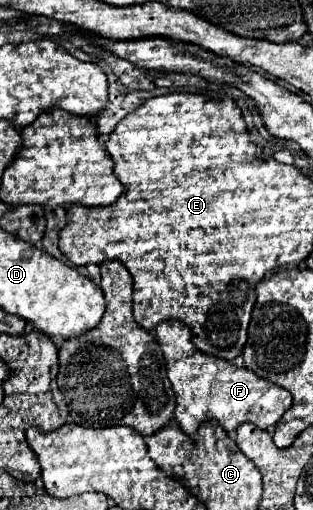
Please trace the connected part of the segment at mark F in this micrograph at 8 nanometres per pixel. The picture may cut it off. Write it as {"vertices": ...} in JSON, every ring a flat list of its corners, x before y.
{"vertices":[[169,319,155,327,155,335,165,355,169,381,177,399,175,421,193,441,197,437,199,425,205,421,221,425,225,433,237,431,241,423,253,423,259,429,269,429,291,407,291,393,283,387,257,377,245,367,235,367,225,359,203,355,191,343,191,331,187,325]]}

